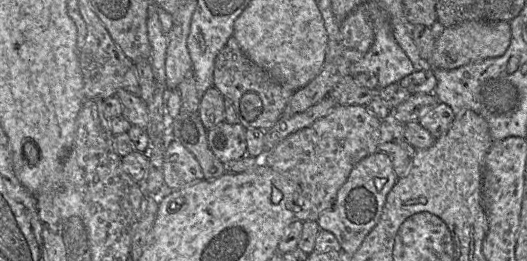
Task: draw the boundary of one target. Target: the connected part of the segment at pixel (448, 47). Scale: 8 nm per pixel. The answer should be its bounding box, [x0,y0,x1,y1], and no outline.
[427,21,511,70]

